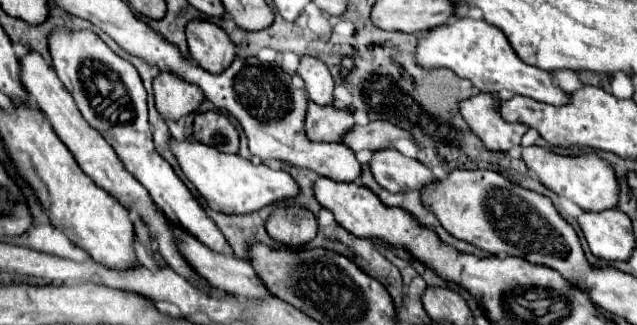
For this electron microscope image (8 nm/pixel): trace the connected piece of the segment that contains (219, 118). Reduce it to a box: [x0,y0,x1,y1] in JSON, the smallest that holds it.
[192,111,240,153]

